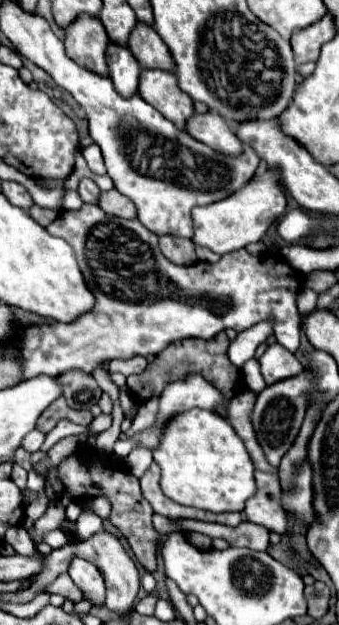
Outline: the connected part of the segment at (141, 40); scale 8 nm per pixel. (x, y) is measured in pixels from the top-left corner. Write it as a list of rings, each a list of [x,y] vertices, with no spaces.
[[[138,23],[130,35],[128,49],[132,51],[132,55],[144,69],[176,71],[176,63],[168,51],[166,43],[154,31],[154,27],[146,27],[144,23]]]

